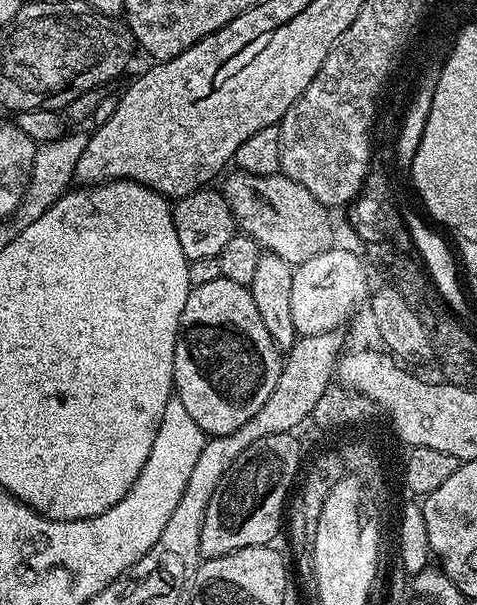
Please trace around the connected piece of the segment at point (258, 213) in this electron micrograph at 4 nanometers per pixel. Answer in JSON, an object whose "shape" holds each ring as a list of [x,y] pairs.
{"shape":[[[235,170],[233,174],[227,174],[221,180],[222,196],[232,209],[235,224],[245,234],[251,235],[260,248],[269,254],[278,255],[286,263],[297,265],[335,246],[334,223],[330,220],[331,208],[316,201],[316,197],[312,197],[304,185],[281,173],[246,175]]]}

